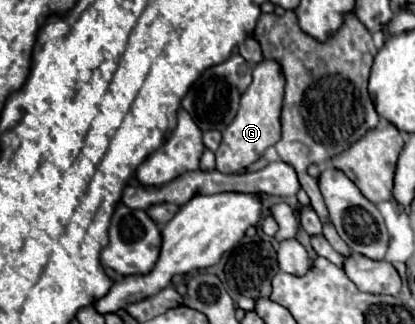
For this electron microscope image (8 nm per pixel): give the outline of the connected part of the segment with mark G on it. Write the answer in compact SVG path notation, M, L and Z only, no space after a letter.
M261 60L253 70L253 82L241 96L241 106L235 120L223 130L223 140L215 152L217 170L223 174L243 172L269 146L279 142L281 104L285 94L285 76L275 60Z

